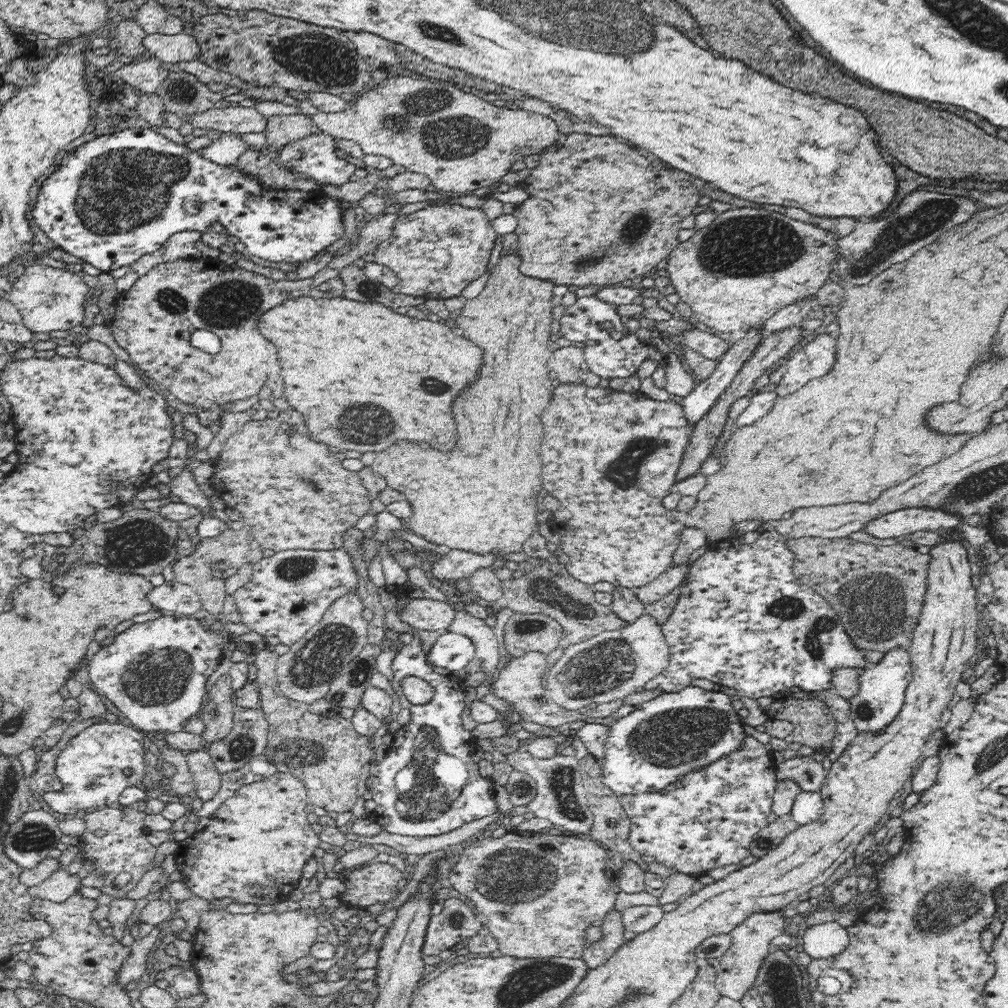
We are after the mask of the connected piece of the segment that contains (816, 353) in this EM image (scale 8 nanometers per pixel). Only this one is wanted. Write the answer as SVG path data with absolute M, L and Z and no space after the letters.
M823 332L809 343L795 349L783 368L783 375L775 392L778 397L786 397L797 392L809 380L820 378L836 362L836 340Z

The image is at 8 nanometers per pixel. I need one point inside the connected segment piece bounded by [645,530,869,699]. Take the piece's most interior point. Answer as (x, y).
(748, 623)

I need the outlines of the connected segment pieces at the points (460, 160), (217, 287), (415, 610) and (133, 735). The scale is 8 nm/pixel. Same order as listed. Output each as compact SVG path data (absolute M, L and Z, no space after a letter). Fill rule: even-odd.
M390 78L384 85L365 92L356 103L344 112L321 112L310 116L314 124L326 134L336 139L354 140L360 144L363 153L376 154L389 158L393 164L404 166L406 171L424 174L438 191L467 192L482 189L496 184L516 160L524 159L529 154L541 154L548 150L560 136L559 126L549 116L525 109L508 110L488 104L480 98L468 94L469 90L461 89L458 94L428 94L426 78Z
M384 212L382 215L375 215L366 224L360 225L360 242L356 244L356 248L345 255L334 256L320 272L316 272L310 278L274 281L270 277L227 265L220 260L202 257L184 260L178 258L174 262L158 264L148 274L138 278L130 290L119 292L116 297L116 316L111 320L109 329L112 330L118 346L128 352L131 362L135 362L137 368L143 370L156 384L159 384L163 393L184 404L194 405L195 416L198 417L200 425L210 427L221 419L225 413L225 405L258 394L266 382L268 362L272 360L272 356L278 354L278 348L270 344L268 338L264 338L264 334L256 328L260 316L270 308L282 304L284 300L294 300L298 296L308 295L312 288L338 277L342 268L354 262L356 258L368 252L374 253L380 243L390 238L394 222L399 216L396 212ZM194 330L214 332L222 340L222 350L214 356L200 354L200 350L192 350L190 336Z
M425 596L410 599L407 605L399 612L402 622L418 630L436 630L445 632L454 620L456 611L451 601L426 599Z
M106 721L86 727L71 738L56 757L55 772L63 784L62 790L44 793L43 800L49 804L52 810L64 815L76 815L81 810L88 812L114 804L125 788L140 785L142 778L144 778L146 764L143 757L142 738L144 738L144 732L128 725L125 721L118 724Z

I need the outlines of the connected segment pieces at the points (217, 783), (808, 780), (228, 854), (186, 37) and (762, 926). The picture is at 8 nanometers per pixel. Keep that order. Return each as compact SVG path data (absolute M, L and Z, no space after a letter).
M206 749L187 751L185 757L195 785L192 795L202 801L210 800L220 790L222 774L216 770L216 765Z
M809 757L787 759L775 768L776 778L793 780L804 792L819 792L826 780L826 772L822 763Z
M276 771L271 777L242 786L240 790L236 791L234 796L231 796L226 802L220 804L220 808L212 814L209 825L204 830L196 831L192 836L178 836L178 843L178 850L173 854L176 857L176 864L178 864L177 870L182 874L182 882L186 884L186 887L193 895L208 901L211 905L214 901L228 897L234 899L239 904L254 904L260 907L264 905L276 905L289 899L290 894L298 887L304 864L313 855L318 855L319 847L322 845L322 838L319 838L315 824L308 814L307 788L305 784L296 775Z
M159 32L156 34L148 34L143 38L144 49L150 53L150 55L156 56L160 61L164 63L176 63L182 61L194 61L200 58L200 52L204 48L200 47L196 38L194 38L189 33L174 34L174 35L163 35Z
M778 911L755 913L730 932L732 939L730 949L719 958L720 964L715 967L717 970L715 981L721 996L740 1001L742 996L754 987L760 966L773 949L771 940L783 933L784 921Z

